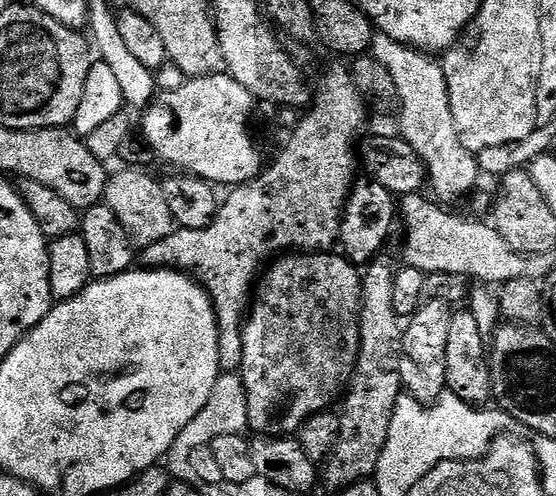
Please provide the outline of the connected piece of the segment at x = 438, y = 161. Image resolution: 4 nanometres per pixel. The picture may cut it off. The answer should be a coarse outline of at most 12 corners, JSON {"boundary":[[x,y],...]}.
{"boundary":[[380,34],[399,90],[399,135],[441,202],[483,173],[451,118],[442,61]]}

